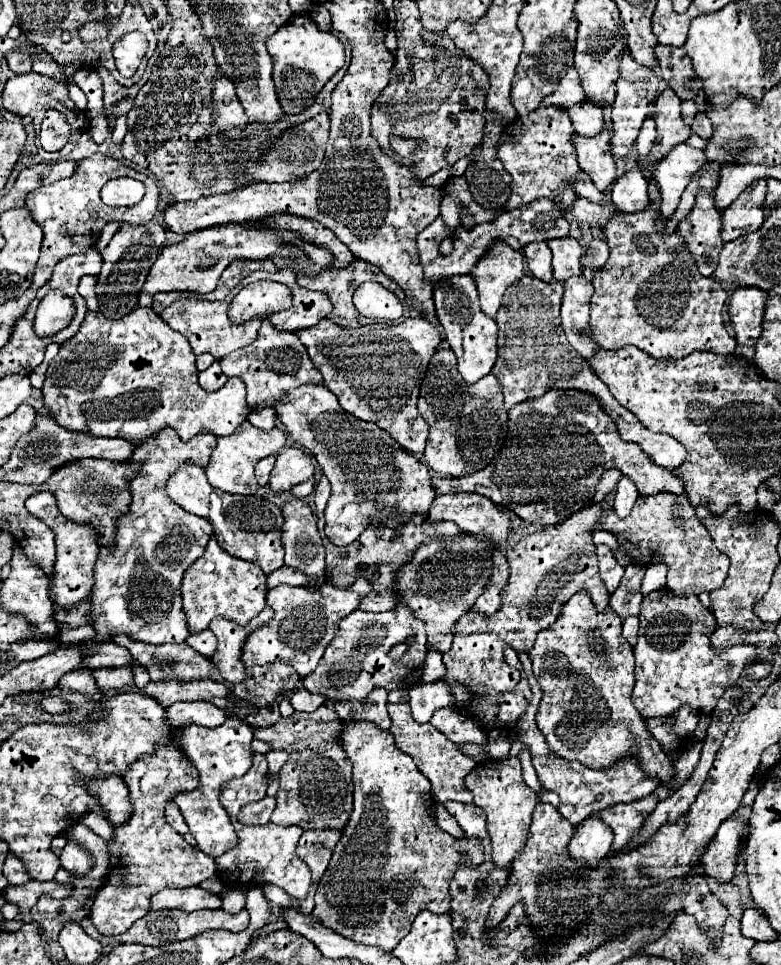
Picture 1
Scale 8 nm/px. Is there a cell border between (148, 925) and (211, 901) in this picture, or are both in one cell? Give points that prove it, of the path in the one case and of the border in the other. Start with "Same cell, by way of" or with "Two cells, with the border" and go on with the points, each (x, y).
Two cells, with the border (149, 910), (182, 910), (186, 913), (191, 913), (192, 911), (208, 909), (218, 910), (219, 908), (221, 908)

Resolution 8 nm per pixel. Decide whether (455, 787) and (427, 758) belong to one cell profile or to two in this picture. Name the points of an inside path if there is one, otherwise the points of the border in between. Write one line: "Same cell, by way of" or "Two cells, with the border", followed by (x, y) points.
Same cell, by way of (441, 773)

